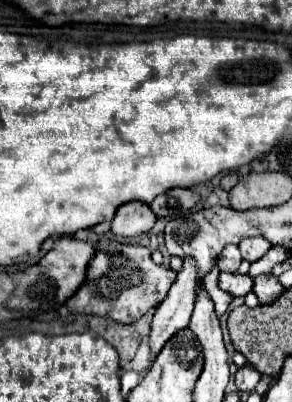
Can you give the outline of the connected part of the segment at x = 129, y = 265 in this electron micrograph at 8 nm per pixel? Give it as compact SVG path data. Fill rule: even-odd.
M104 236L98 240L96 256L88 264L86 282L68 300L68 308L64 304L64 310L78 312L78 314L104 316L104 318L112 318L112 320L124 322L124 324L136 322L150 308L158 306L166 298L174 280L176 280L176 272L172 268L154 264L148 248L120 244L120 242Z

